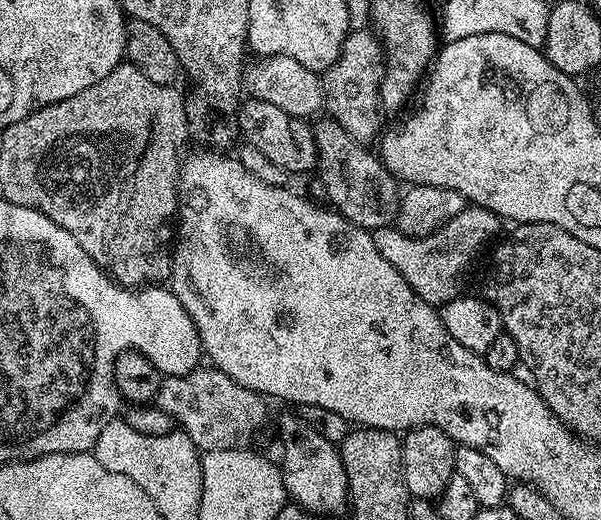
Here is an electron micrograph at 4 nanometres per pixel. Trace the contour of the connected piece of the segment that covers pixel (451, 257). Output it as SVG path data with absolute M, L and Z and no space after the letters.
M471 204L430 236L404 236L395 226L375 229L372 236L380 255L396 267L412 289L429 305L441 307L461 296L464 275L484 245L499 231L500 224L497 213Z

